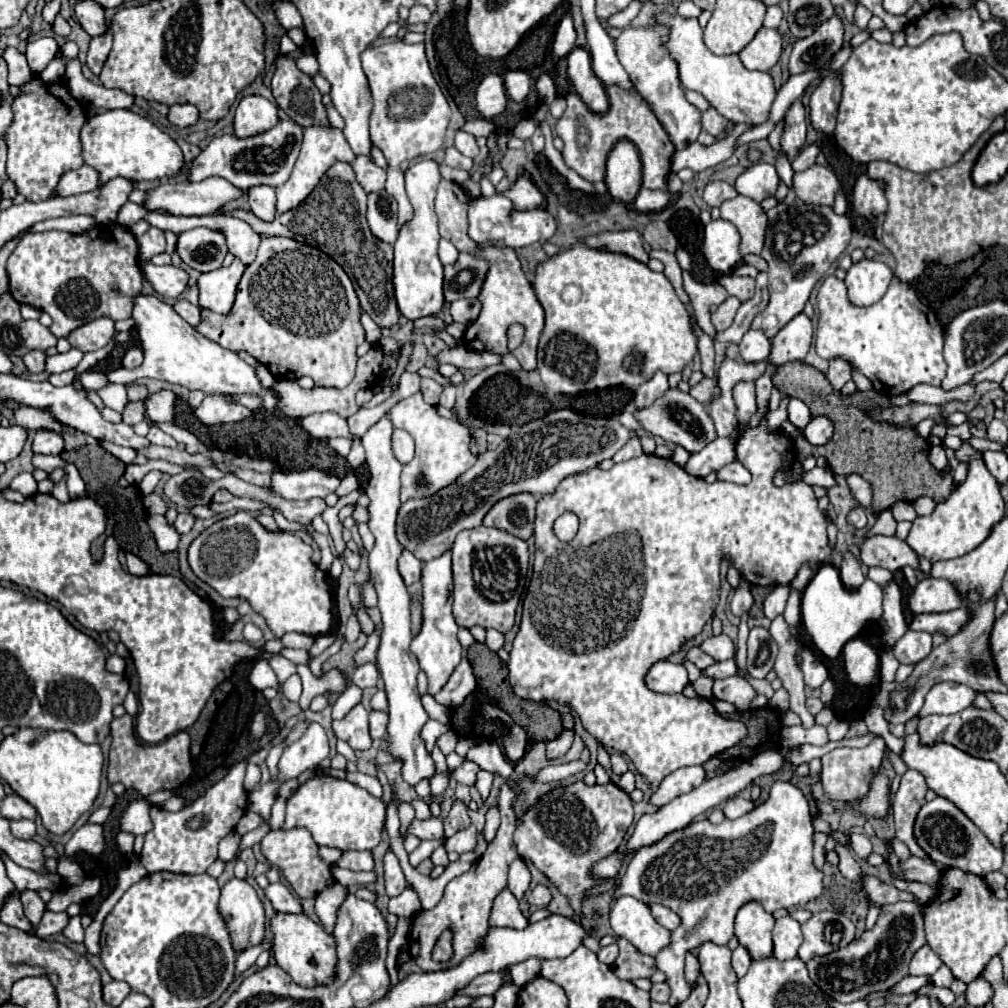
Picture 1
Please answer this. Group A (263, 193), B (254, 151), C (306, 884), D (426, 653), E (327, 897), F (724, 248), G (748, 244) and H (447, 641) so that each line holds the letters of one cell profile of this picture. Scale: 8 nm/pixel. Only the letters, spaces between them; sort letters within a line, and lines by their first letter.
A
B
C
D H
E
F
G

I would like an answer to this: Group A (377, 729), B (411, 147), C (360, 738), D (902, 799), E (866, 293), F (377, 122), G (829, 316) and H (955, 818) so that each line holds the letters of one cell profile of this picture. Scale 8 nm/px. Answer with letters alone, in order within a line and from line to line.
A
B F
C
D
E
G
H

